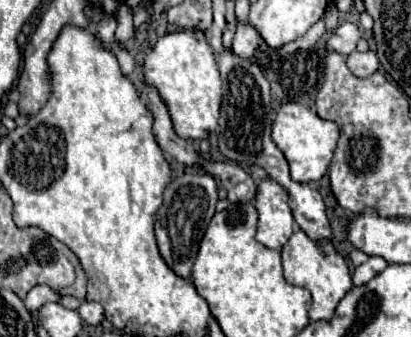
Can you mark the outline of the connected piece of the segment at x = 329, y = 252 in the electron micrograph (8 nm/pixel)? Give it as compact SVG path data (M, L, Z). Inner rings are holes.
M300 229L290 237L290 241L282 249L282 267L284 267L284 279L290 285L304 287L312 293L312 305L308 311L310 321L330 321L334 317L340 299L352 289L348 265L338 255L334 245L320 243L320 247L316 247L316 243L312 243L312 239L308 239Z

